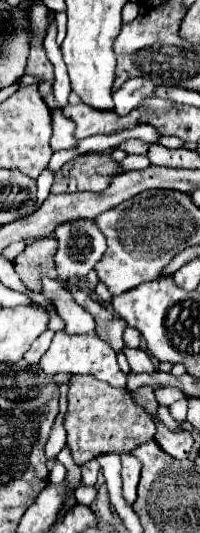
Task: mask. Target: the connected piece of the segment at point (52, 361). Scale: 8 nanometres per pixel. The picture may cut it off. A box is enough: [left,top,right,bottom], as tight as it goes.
[40,332,126,388]

